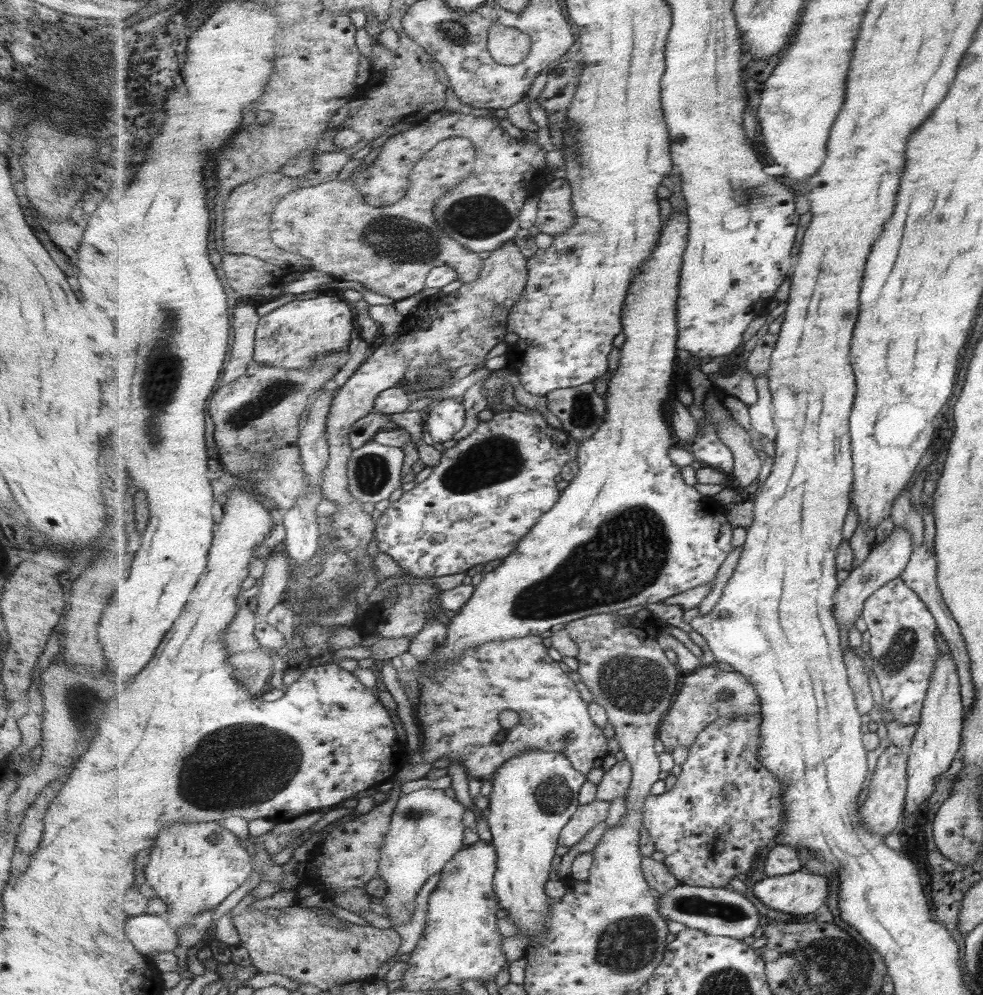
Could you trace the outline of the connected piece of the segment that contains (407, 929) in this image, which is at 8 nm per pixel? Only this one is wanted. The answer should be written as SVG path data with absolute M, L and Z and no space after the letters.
M439 870L439 872L433 874L433 876L423 884L423 888L417 892L417 896L415 896L415 908L413 908L413 918L405 924L394 927L403 942L401 942L401 946L399 946L399 952L397 952L393 958L386 960L389 968L395 964L399 955L412 952L416 947L427 921L429 895L435 887L437 887L440 877L441 872Z

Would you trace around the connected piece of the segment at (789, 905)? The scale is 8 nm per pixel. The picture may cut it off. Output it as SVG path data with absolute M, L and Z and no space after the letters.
M803 869L803 871L789 875L765 877L752 886L752 892L760 902L773 910L795 915L797 919L801 919L802 916L811 918L815 910L819 910L823 904L827 904L829 880L827 880L827 876Z

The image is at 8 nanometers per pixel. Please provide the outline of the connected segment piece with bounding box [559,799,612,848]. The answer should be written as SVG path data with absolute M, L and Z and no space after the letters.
M597 799L591 804L580 804L577 812L571 817L571 822L564 826L559 845L575 847L579 842L589 837L589 832L602 822L606 822L610 813L612 801Z

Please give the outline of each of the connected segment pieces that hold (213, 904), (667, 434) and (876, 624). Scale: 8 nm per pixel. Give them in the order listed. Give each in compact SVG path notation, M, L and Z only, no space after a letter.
M216 821L172 824L159 833L151 852L151 860L146 866L146 886L152 887L155 897L166 901L170 908L167 919L177 931L192 922L200 912L217 908L223 900L227 900L227 896L239 890L253 872L251 854L241 846L240 839L235 834L219 826Z
M675 210L662 226L662 235L659 237L658 246L655 247L651 258L640 268L640 273L635 275L633 283L630 286L630 294L626 298L625 312L622 316L623 334L626 337L620 348L620 360L618 367L614 372L611 380L608 382L608 388L605 394L606 415L603 419L603 426L592 437L580 441L578 448L579 463L578 473L575 478L569 482L569 485L562 491L558 503L541 519L537 524L523 537L518 544L517 551L506 559L493 571L483 576L483 580L476 586L473 598L457 612L447 625L449 634L446 635L446 641L431 655L424 660L416 674L421 694L421 682L428 676L434 664L444 664L446 660L458 658L462 652L470 648L481 646L482 644L494 643L496 640L511 640L529 635L540 635L543 632L550 631L557 624L566 625L575 620L586 618L595 614L609 614L621 608L637 606L637 604L661 603L663 600L687 592L699 586L709 585L714 582L719 574L719 568L723 566L725 558L733 552L733 524L729 520L724 506L715 500L715 497L703 496L695 486L687 484L683 480L681 467L677 466L669 450L676 444L676 436L671 432L669 426L669 416L667 416L667 406L672 399L676 398L676 391L673 390L673 374L675 374L675 360L677 360L677 338L679 338L678 327L678 300L680 293L680 282L682 277L682 266L684 254L687 250L688 236L690 235L689 218L686 211Z
M903 578L891 581L864 604L862 617L870 636L872 670L882 690L882 705L899 724L918 724L930 692L931 679L942 653L937 642L936 619Z

